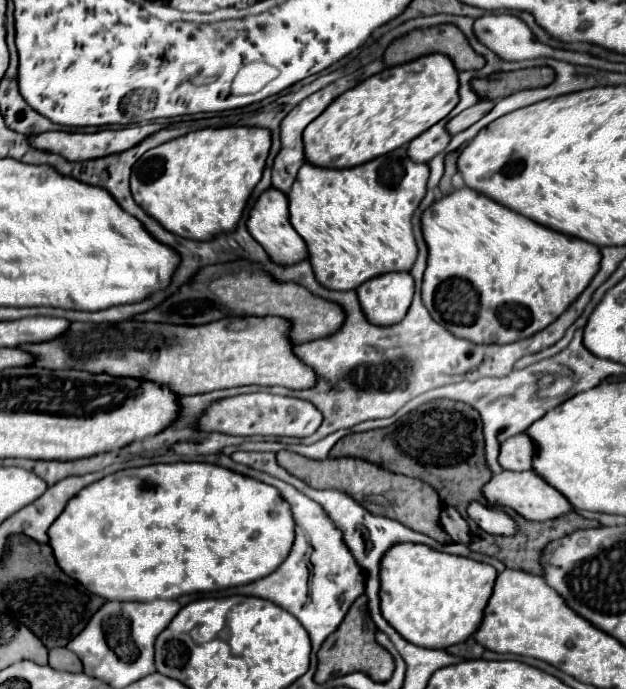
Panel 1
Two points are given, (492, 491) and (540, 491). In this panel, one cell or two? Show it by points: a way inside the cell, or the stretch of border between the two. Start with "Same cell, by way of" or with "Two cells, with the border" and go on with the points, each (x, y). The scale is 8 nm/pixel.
Same cell, by way of (516, 497)

